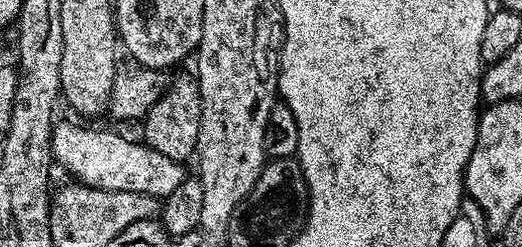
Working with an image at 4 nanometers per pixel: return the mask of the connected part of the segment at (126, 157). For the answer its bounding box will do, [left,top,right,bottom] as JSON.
[50,120,186,198]

